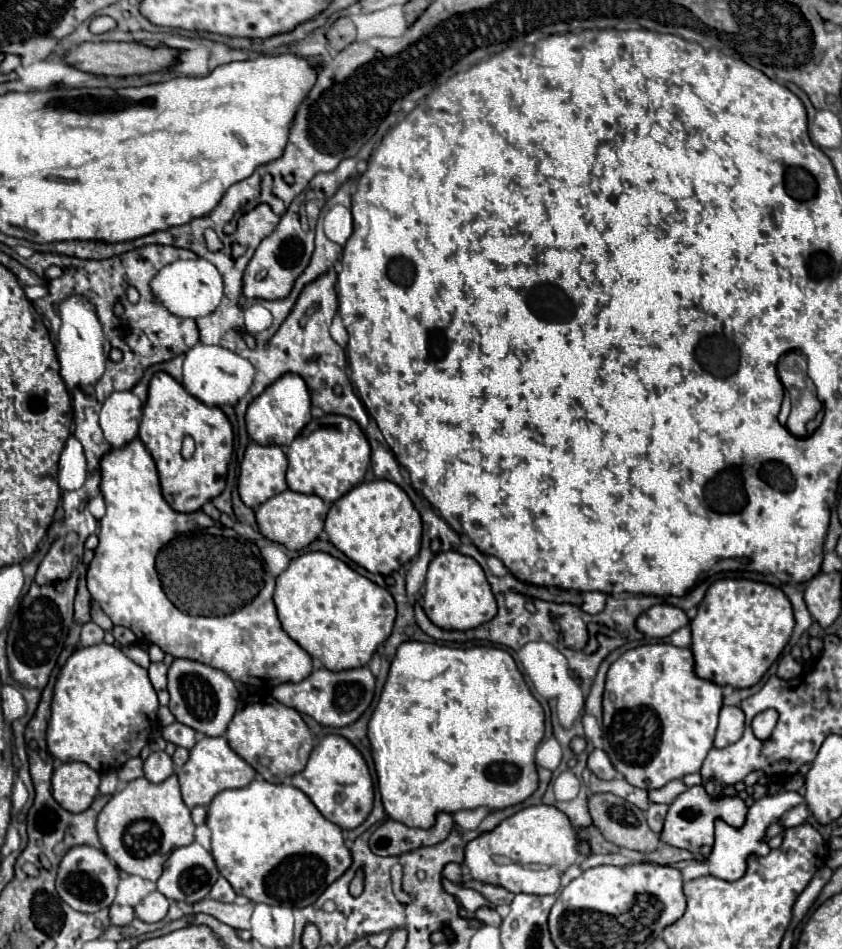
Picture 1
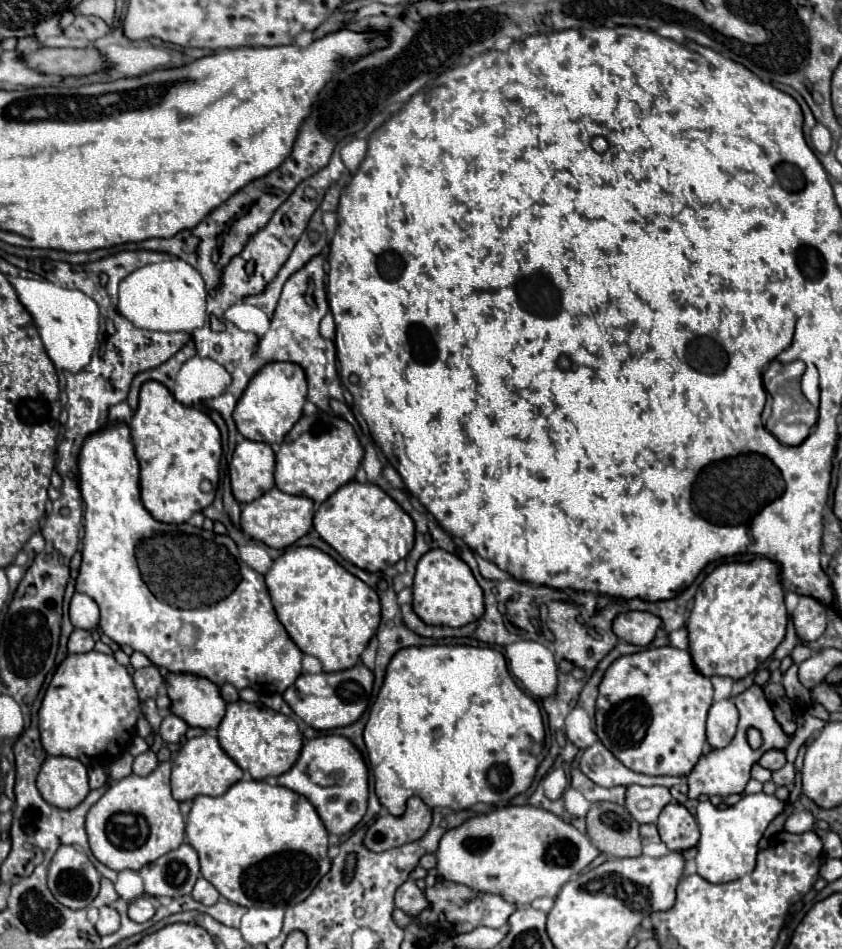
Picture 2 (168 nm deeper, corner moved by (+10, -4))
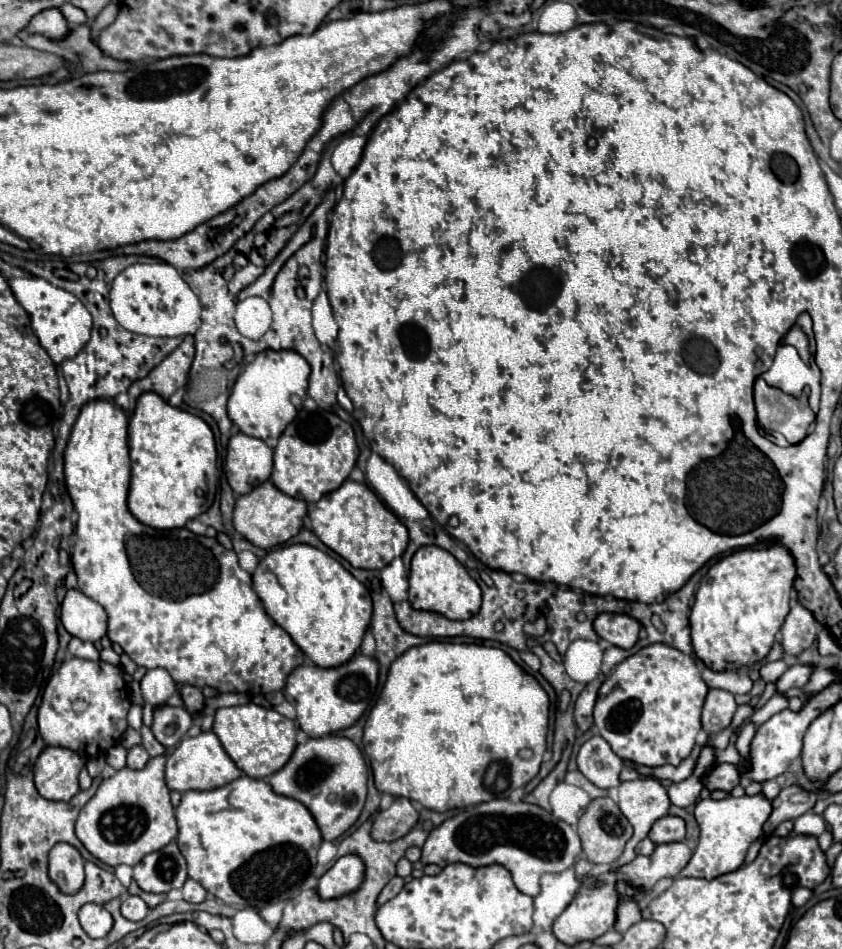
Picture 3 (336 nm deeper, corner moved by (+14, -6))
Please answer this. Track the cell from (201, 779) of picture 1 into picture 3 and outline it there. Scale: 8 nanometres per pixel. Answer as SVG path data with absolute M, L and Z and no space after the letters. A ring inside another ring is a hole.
M201 732L195 738L183 738L179 746L167 756L165 782L169 790L187 792L187 790L213 790L237 780L243 772L233 764L229 754L223 750L219 738L213 732Z

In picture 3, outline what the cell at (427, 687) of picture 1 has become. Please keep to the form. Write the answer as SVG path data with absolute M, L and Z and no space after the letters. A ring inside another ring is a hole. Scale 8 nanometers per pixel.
M429 642L423 646L409 648L405 654L401 654L389 668L387 682L379 694L379 700L371 708L365 728L363 729L363 750L371 760L371 770L375 778L375 786L381 794L391 794L395 798L403 796L409 800L417 800L429 810L435 812L447 812L455 808L467 808L473 804L483 804L495 798L509 798L509 794L521 786L525 786L529 780L533 780L539 772L541 758L547 750L547 724L549 724L549 698L545 690L539 686L539 682L525 674L501 648L491 646L479 646L479 644L453 644L453 642Z

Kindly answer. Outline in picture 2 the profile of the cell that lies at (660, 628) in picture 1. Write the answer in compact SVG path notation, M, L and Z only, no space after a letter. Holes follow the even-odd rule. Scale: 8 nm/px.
M625 612L613 620L613 632L617 638L635 646L651 644L659 626L661 620L649 612Z

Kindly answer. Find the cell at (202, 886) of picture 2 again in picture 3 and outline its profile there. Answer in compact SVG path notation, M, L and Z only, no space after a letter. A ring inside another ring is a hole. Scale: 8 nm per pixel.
M191 878L185 882L185 886L183 886L183 900L193 902L193 904L201 904L205 900L205 896L207 896L207 890L201 884L197 884Z

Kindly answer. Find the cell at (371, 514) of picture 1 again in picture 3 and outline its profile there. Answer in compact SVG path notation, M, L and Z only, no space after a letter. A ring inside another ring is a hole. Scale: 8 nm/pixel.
M345 480L345 484L313 504L309 510L309 518L319 540L327 548L343 556L353 568L381 570L393 558L401 556L409 542L405 524L399 522L399 518L377 498L377 494L367 484L359 484L353 480Z

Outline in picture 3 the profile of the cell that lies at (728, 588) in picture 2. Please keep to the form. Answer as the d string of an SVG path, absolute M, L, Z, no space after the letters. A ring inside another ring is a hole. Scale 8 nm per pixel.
M783 544L763 550L737 550L713 564L699 584L689 616L695 656L715 672L761 662L789 612L793 580L795 560Z

